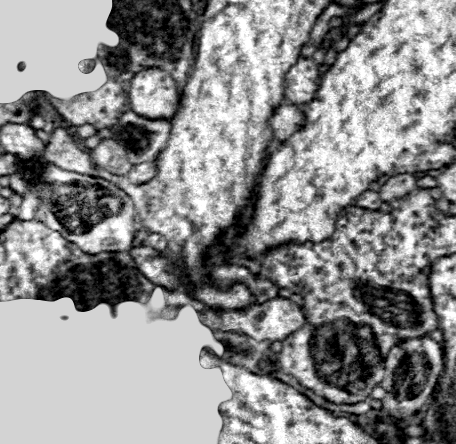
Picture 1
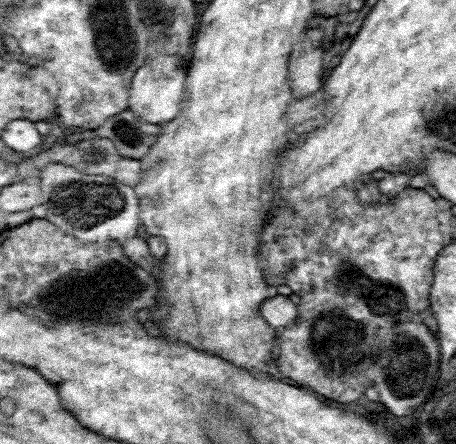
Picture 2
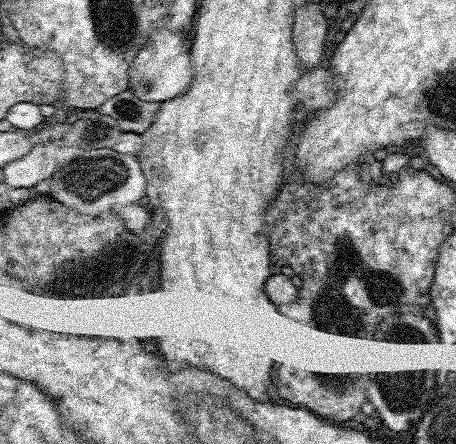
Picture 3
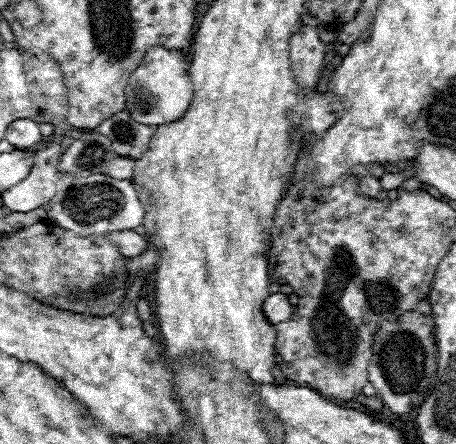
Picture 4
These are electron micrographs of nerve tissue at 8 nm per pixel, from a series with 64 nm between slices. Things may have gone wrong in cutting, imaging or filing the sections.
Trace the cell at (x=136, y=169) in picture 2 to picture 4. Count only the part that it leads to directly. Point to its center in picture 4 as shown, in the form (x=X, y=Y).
(x=122, y=168)

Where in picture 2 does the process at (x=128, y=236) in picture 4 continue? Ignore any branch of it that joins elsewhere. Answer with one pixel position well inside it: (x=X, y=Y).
(x=136, y=248)

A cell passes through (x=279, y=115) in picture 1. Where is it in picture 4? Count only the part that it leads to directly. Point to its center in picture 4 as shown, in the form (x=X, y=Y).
(x=325, y=111)

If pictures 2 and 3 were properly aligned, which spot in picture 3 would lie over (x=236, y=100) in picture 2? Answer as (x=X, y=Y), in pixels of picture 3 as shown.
(x=239, y=75)

